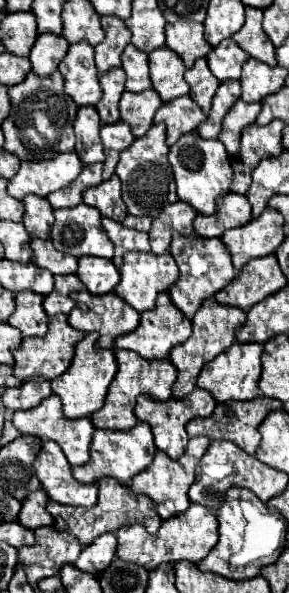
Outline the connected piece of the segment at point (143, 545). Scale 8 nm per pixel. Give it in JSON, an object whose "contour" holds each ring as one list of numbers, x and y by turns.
{"contour":[[190,504,190,510,186,510,186,514,180,514,178,518,170,518,170,522,162,522,158,534,154,536,146,534,142,526,134,524,118,530,116,538,118,538,116,556,120,560,134,562,138,566,144,566,148,572,152,572,160,564,168,564,168,562,176,564,180,560,188,560,192,564,198,564,200,560,204,560,218,542,218,522,212,510]]}

